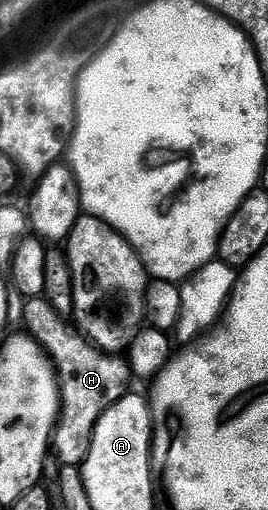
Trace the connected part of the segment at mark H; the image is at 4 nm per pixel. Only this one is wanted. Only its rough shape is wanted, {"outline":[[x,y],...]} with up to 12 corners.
{"outline":[[46,298],[26,335],[59,377],[53,452],[82,465],[95,427],[133,384],[122,355],[95,347]]}

